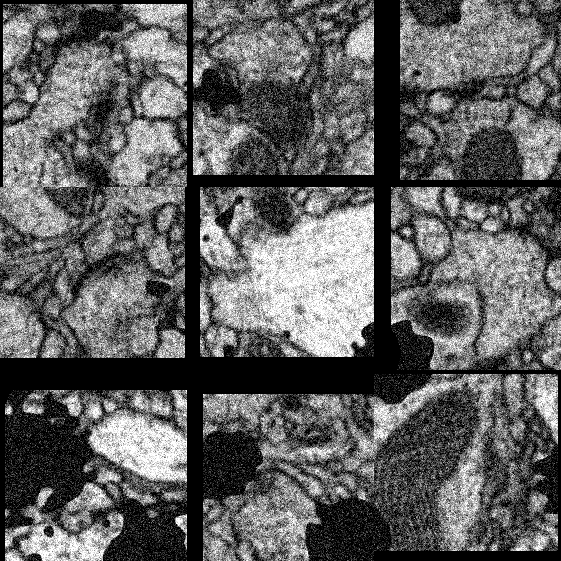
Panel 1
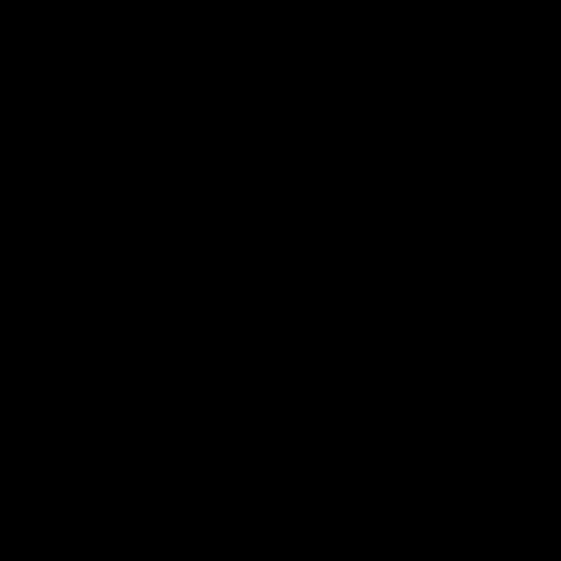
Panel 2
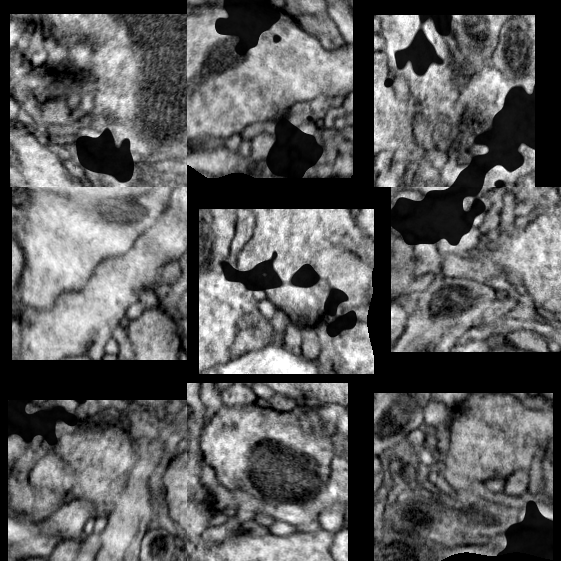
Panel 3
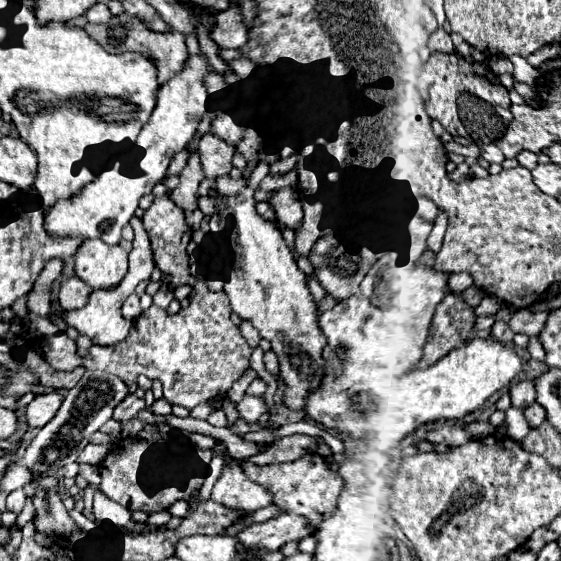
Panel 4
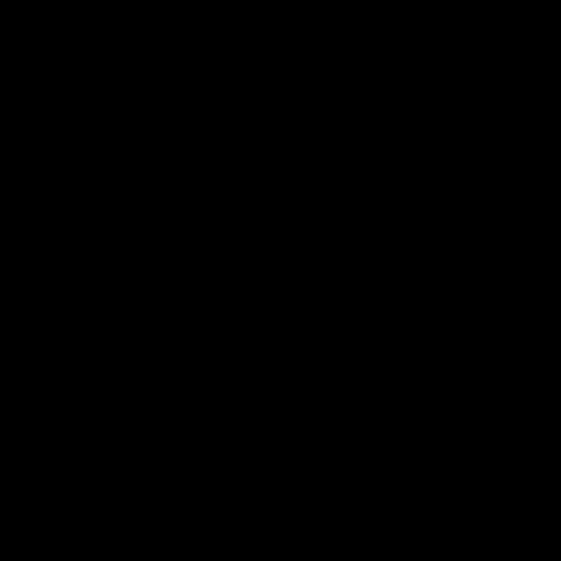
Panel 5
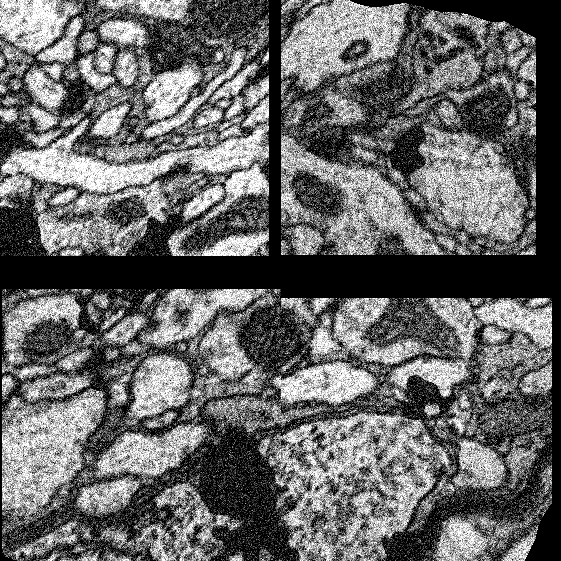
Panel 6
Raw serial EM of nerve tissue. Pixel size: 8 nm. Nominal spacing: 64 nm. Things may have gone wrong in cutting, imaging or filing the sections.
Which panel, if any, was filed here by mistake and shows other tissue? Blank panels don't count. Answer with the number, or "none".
6

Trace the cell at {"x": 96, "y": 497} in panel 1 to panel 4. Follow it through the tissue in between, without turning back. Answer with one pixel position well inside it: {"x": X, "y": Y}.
{"x": 534, "y": 416}

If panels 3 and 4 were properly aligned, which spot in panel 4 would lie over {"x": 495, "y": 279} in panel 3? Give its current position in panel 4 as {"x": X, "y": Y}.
{"x": 137, "y": 374}

